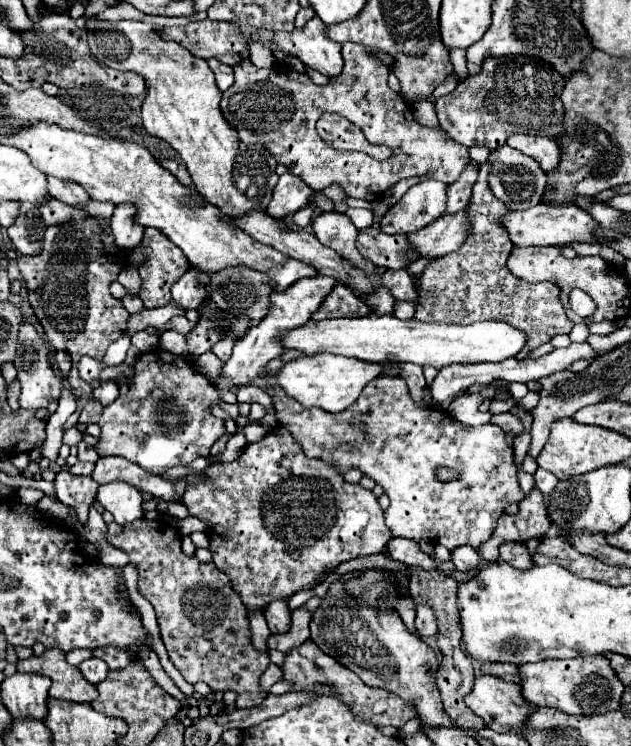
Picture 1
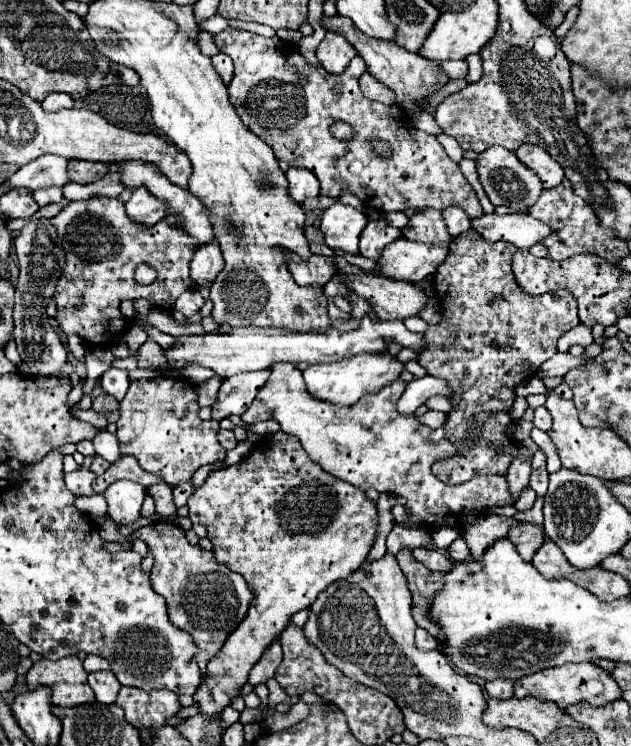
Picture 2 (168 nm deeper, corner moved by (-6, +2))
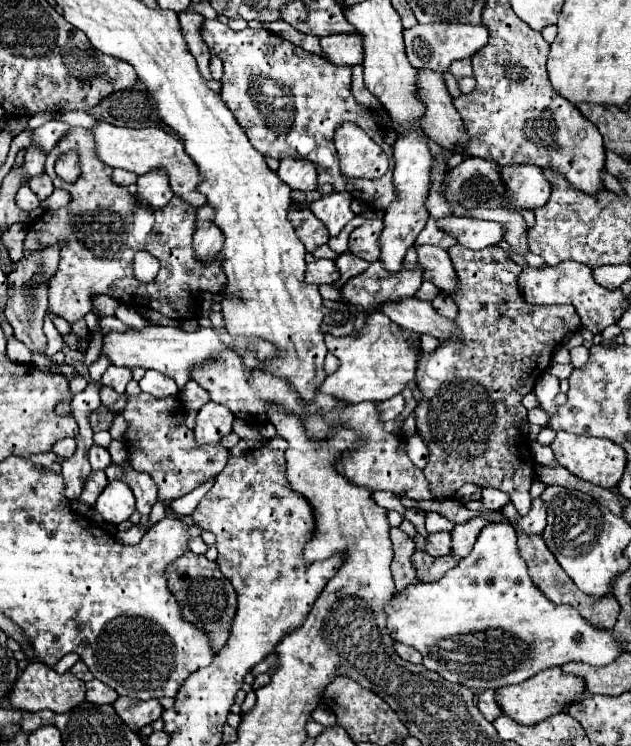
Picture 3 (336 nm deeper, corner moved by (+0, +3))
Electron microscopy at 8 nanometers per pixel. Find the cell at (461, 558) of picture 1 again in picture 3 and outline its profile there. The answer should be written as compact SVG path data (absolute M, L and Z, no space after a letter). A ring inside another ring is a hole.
M433 532L427 536L427 554L445 556L451 552L451 534L449 532Z

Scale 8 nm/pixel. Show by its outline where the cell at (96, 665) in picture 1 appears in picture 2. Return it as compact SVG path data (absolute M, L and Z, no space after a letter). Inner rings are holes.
M99 671L99 673L91 673L89 675L89 685L95 691L95 697L99 703L115 703L117 693L121 689L119 681L113 677L111 671Z

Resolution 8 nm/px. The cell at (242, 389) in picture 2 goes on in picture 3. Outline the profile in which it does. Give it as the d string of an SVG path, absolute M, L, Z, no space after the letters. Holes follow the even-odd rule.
M207 402L195 420L195 444L205 446L205 444L219 444L227 434L231 434L231 424L233 424L233 414L229 408L217 404L217 402Z

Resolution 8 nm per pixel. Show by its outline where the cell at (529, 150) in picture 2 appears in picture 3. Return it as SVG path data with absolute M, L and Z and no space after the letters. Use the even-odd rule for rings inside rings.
M509 166L501 168L501 180L507 188L505 204L511 208L541 208L549 200L551 186L537 166Z

